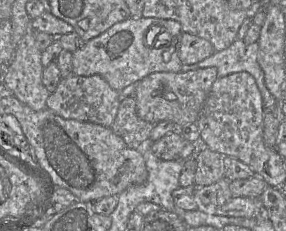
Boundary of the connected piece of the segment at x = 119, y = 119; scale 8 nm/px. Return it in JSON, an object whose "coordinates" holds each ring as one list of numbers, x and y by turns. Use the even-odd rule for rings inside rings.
{"coordinates":[[129,96,122,98,110,129,120,136,129,148,141,150,150,142,154,125,137,115,135,98]]}

